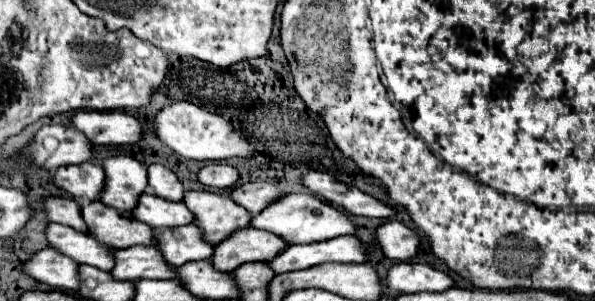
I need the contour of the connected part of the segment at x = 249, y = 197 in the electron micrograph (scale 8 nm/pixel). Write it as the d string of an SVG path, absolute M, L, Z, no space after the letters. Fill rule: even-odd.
M250 182L230 190L230 198L252 214L260 212L266 204L270 204L270 200L276 200L278 196L284 196L284 192L266 182Z

